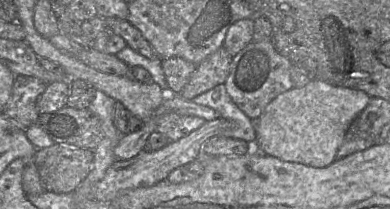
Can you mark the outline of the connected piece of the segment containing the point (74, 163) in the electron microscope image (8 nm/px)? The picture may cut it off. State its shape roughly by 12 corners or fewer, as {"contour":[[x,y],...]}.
{"contour":[[60,143],[32,157],[45,191],[73,192],[92,150]]}

